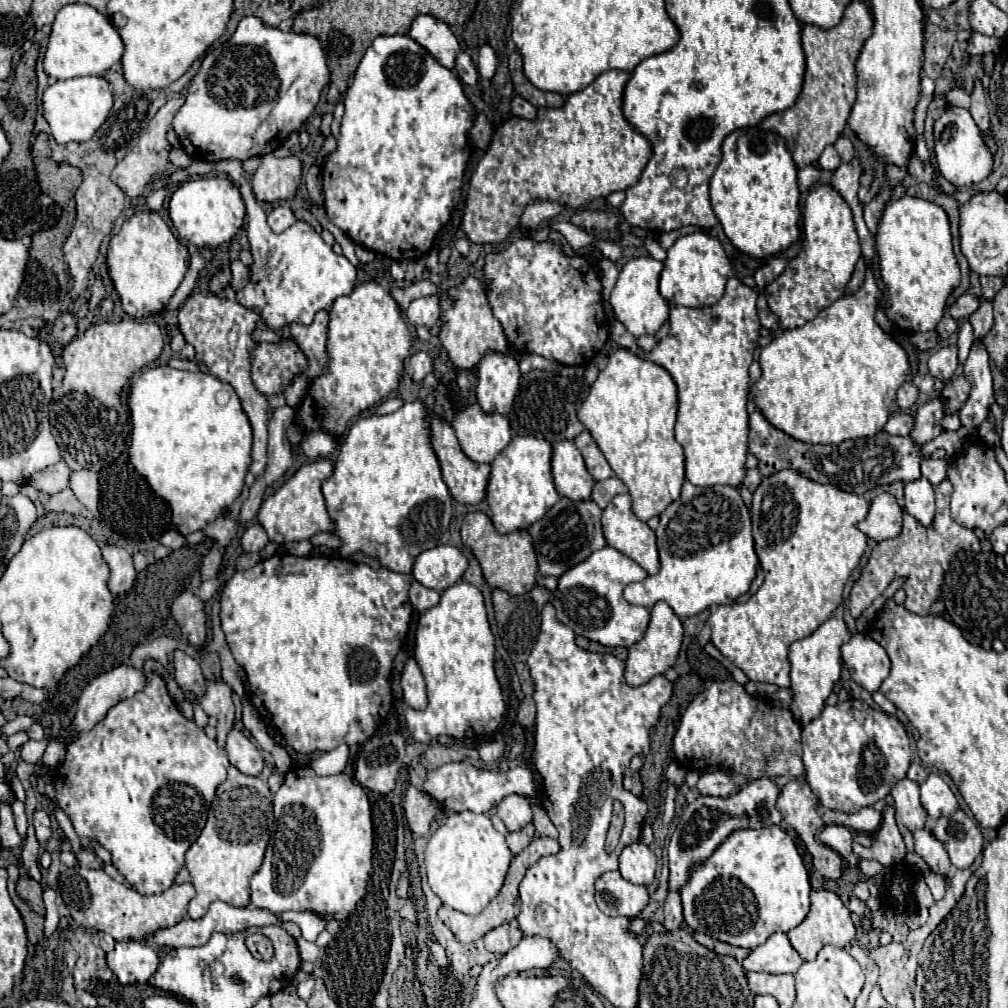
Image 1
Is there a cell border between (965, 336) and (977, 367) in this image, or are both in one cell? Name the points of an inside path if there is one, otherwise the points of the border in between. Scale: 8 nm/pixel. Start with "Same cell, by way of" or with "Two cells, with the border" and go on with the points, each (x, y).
Two cells, with the border (964, 364), (965, 361), (968, 359), (970, 348), (972, 347), (972, 342), (975, 342), (975, 339)

